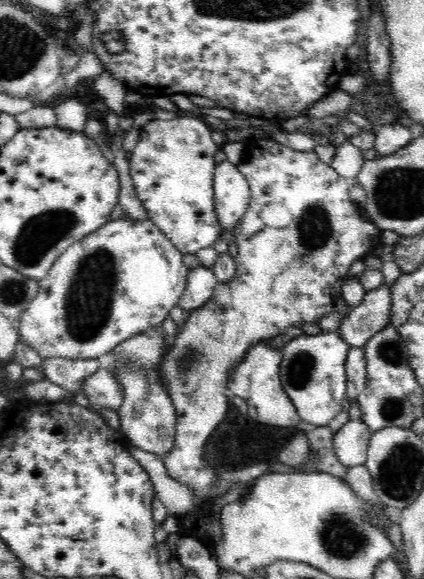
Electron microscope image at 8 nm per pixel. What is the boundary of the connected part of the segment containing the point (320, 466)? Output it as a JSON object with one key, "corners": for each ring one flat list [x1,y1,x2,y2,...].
{"corners":[[321,426,308,432,310,440,310,460,304,468,305,472,320,471,331,474,346,481,346,467,338,460,334,452,334,432,326,426]]}

